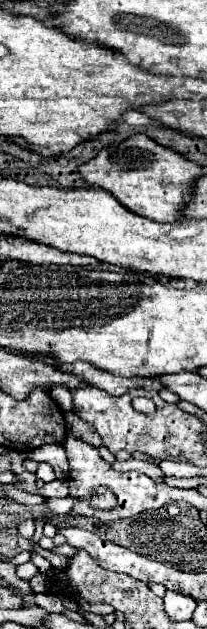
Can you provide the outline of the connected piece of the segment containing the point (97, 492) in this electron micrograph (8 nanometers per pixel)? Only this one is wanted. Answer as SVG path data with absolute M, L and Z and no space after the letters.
M95 487L91 495L91 507L93 509L111 509L117 505L117 497L107 487Z

